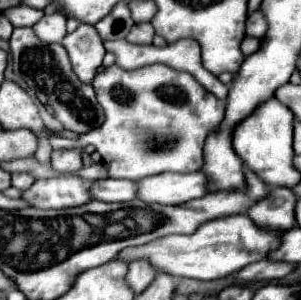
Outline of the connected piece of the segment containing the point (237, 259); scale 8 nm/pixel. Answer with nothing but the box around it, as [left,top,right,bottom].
[116,215,282,281]

